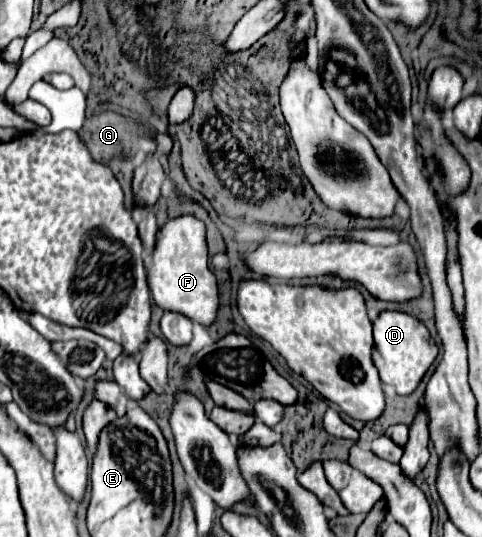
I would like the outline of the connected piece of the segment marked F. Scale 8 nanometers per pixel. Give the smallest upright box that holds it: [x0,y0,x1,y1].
[148,214,218,324]

